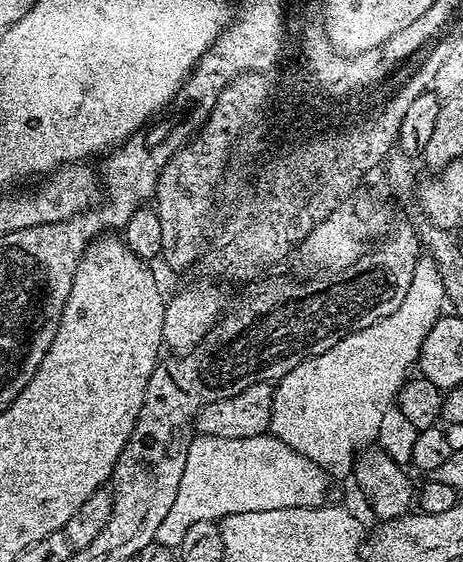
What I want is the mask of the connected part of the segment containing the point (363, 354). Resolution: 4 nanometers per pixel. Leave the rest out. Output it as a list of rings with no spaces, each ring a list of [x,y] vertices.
[[[418,260],[407,296],[387,319],[339,339],[331,351],[299,363],[276,382],[269,424],[272,435],[318,464],[330,478],[348,478],[359,454],[376,442],[383,415],[394,408],[397,394],[410,376],[409,368],[418,364],[427,331],[435,327],[446,305],[436,263]]]

